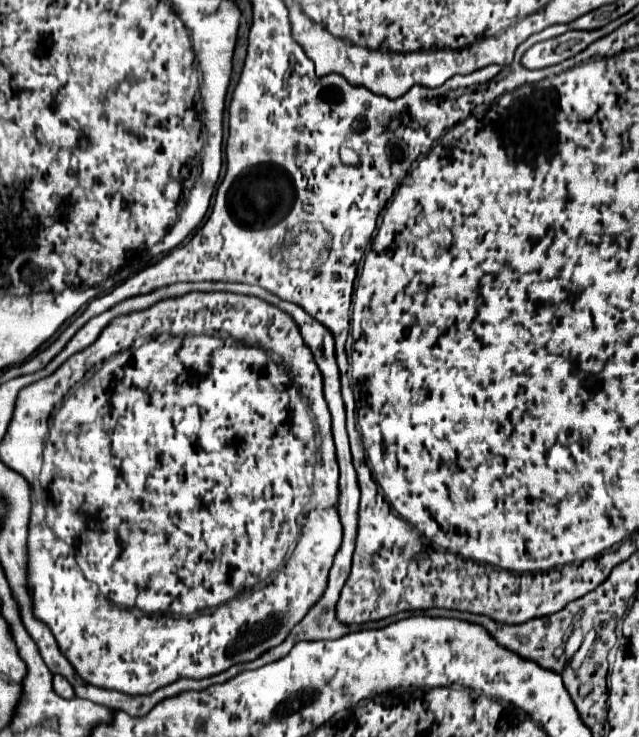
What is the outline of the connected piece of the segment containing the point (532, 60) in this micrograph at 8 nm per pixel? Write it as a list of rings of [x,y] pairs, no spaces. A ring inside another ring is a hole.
[[[611,23],[611,25],[605,25],[605,27],[595,29],[595,31],[567,31],[567,33],[559,35],[559,37],[541,41],[541,43],[533,45],[531,49],[527,49],[521,63],[527,69],[543,69],[543,67],[561,63],[561,61],[581,53],[593,41],[605,37],[613,29],[615,29],[615,25]]]

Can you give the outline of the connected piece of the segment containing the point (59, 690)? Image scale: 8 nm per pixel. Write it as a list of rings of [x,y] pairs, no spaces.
[[[55,675],[55,677],[53,677],[53,689],[55,689],[55,693],[57,693],[59,697],[63,697],[63,699],[73,699],[73,697],[75,697],[75,691],[73,691],[71,683],[69,683],[63,675]]]

